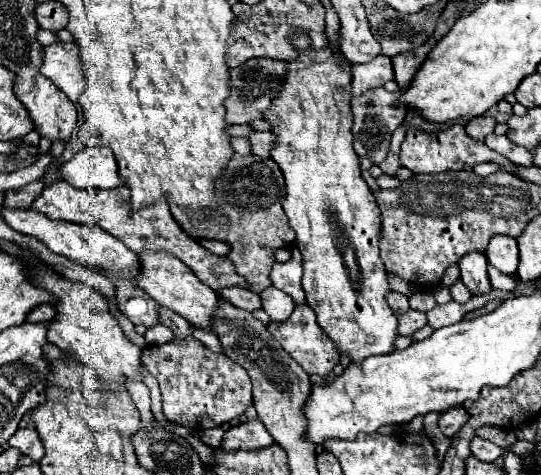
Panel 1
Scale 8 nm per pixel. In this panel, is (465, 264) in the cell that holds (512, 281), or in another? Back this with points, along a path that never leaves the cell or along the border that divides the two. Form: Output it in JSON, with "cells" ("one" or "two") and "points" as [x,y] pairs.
{"cells":"two","points":[[488,265],[488,275],[492,287],[494,289]]}

